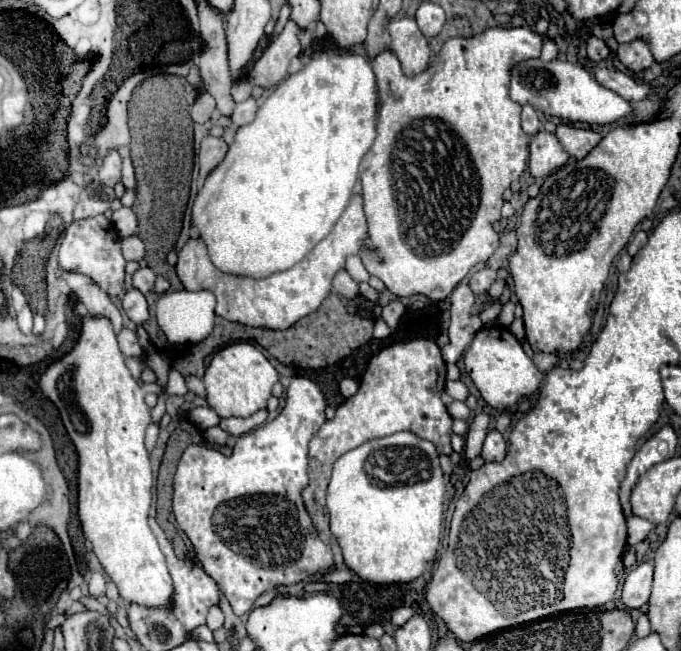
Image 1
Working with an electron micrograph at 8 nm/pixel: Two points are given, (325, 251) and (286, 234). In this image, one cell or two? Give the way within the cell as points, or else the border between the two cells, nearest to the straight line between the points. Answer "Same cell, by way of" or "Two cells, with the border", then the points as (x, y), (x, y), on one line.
Two cells, with the border (300, 262), (330, 232)

